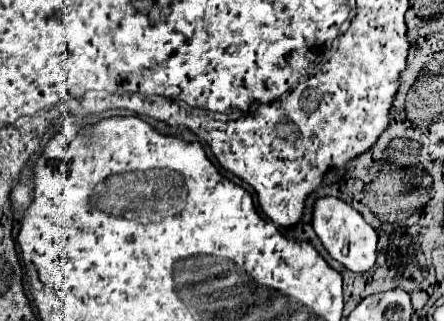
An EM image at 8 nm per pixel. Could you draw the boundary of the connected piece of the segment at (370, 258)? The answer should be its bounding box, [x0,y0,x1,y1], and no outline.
[314,198,378,272]

